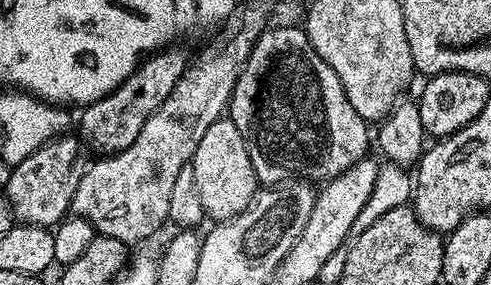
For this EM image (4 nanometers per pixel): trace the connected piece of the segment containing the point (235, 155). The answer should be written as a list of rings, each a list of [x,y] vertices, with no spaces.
[[[220,117],[216,123],[205,129],[205,137],[197,145],[189,166],[193,169],[195,195],[199,198],[198,210],[204,211],[211,221],[233,215],[242,216],[243,204],[257,194],[255,187],[255,163],[247,152],[243,131],[228,117]]]

